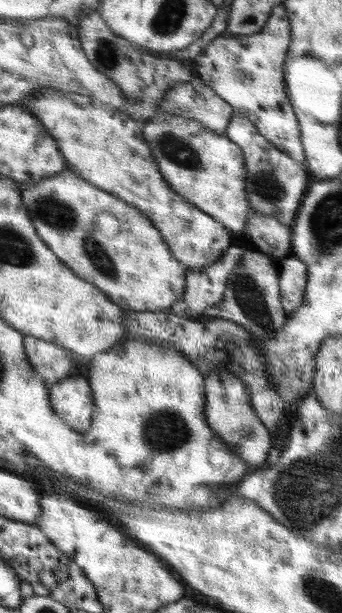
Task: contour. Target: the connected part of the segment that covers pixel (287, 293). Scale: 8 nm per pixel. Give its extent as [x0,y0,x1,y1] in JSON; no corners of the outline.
[278,255,308,317]

